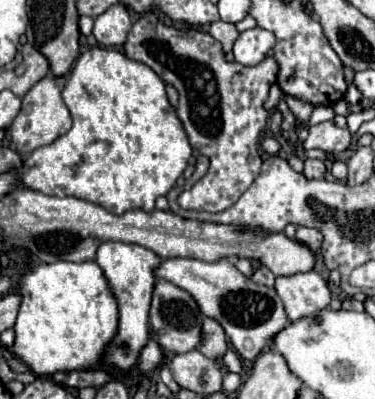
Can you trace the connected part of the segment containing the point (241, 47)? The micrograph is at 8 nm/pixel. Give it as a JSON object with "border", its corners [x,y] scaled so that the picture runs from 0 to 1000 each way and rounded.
{"border":[[[675,70],[675,75],[643,80],[621,115],[627,155],[648,160],[648,165],[685,165],[691,155],[707,150],[712,130],[728,120],[728,110],[733,110],[733,90],[717,75]]]}

